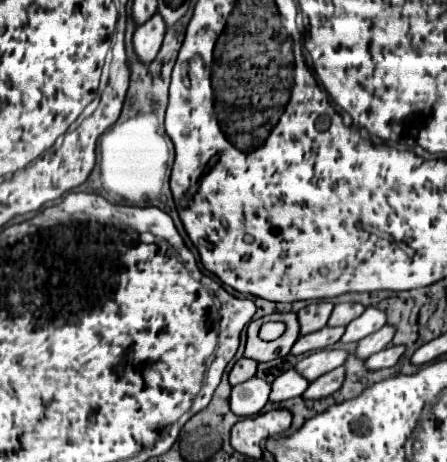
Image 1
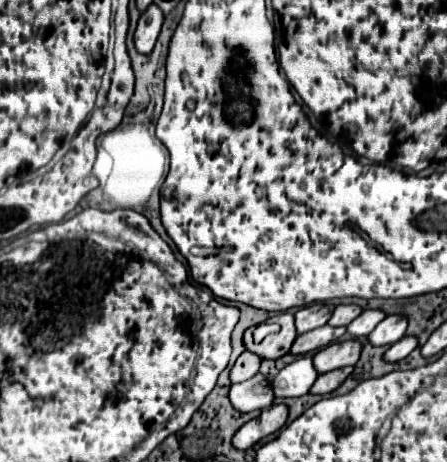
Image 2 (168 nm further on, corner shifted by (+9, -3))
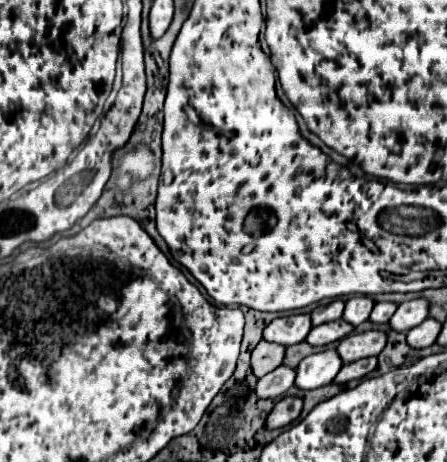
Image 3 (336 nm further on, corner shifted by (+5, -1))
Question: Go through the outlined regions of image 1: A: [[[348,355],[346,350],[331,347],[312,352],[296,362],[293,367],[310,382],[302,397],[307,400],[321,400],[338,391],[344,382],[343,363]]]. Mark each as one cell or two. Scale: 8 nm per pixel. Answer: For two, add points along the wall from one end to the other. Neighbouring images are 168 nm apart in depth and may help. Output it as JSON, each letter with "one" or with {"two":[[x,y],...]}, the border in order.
{"A":{"two":[[342,366],[340,365],[332,370],[328,370],[310,382]]}}

